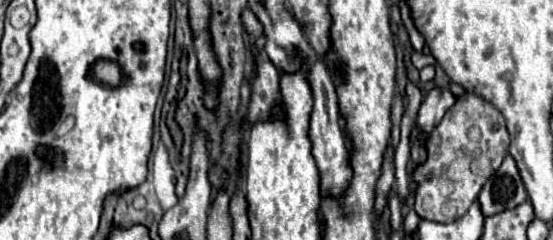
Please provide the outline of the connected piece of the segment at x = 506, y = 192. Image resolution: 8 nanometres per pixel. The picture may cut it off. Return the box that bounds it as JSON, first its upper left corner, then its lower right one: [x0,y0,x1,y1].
[479,155,527,217]

